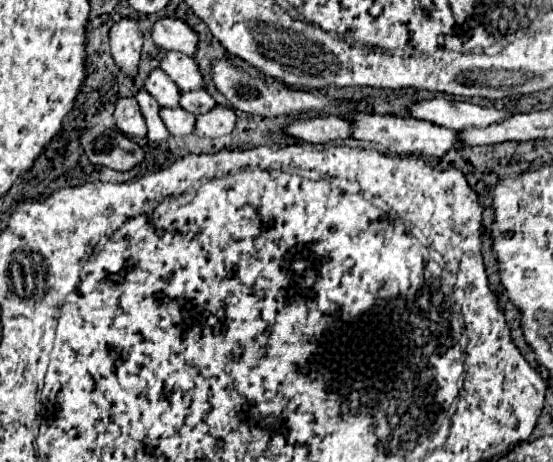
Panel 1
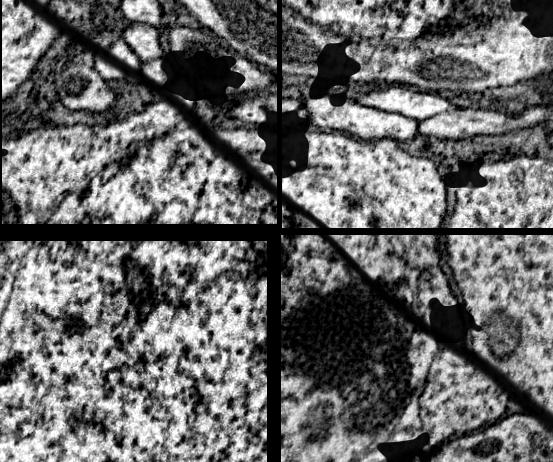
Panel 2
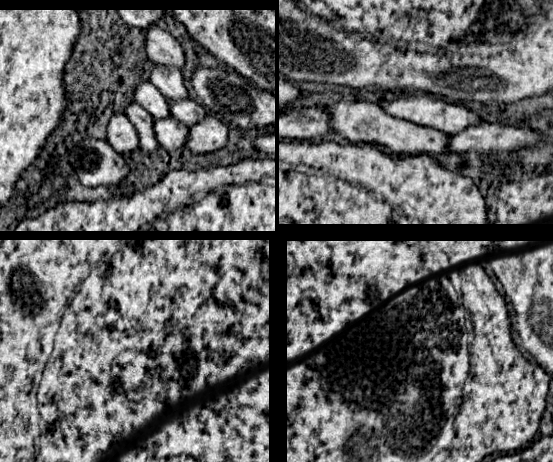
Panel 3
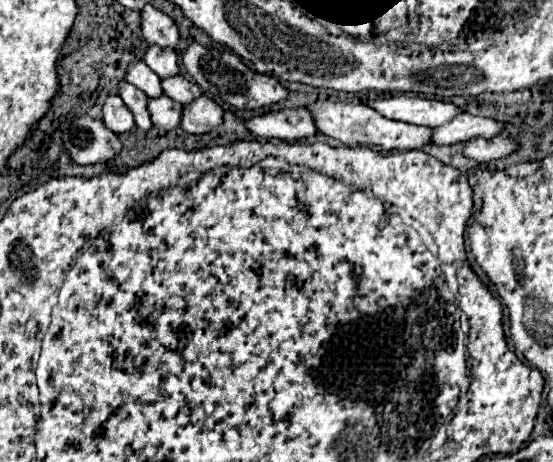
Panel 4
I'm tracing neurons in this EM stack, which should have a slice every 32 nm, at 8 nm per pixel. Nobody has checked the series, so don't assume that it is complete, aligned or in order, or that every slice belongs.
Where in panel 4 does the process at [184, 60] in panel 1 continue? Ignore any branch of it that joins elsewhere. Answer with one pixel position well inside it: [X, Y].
[164, 61]

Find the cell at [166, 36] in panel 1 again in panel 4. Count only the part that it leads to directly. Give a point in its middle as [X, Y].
[159, 30]

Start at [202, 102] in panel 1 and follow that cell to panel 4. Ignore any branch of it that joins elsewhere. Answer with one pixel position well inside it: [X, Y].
[179, 89]

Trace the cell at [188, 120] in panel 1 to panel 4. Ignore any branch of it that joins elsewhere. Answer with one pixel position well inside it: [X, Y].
[166, 114]

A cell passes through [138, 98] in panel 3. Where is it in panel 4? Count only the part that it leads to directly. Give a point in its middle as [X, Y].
[139, 74]

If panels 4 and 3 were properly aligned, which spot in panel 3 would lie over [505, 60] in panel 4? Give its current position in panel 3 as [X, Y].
[513, 64]

